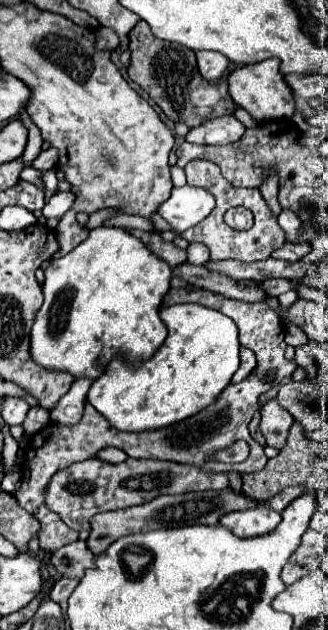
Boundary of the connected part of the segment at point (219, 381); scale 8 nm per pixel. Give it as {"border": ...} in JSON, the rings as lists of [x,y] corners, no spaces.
{"border":[[[181,303],[161,307],[161,319],[169,335],[149,359],[127,369],[125,359],[115,357],[89,389],[87,401],[119,431],[161,429],[199,413],[221,395],[239,369],[237,325],[223,313]]]}

